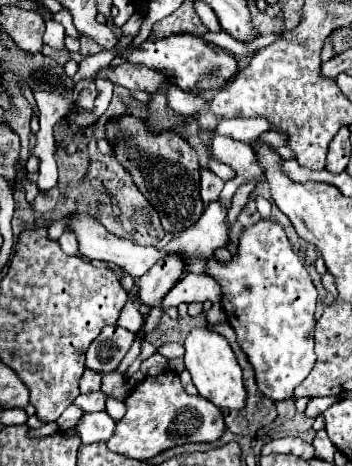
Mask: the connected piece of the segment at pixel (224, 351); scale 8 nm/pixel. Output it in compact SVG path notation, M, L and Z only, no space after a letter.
M194 327L188 333L188 337L184 341L184 347L186 347L184 363L186 363L186 369L192 375L192 381L198 389L198 395L212 401L216 407L242 409L244 401L246 401L246 389L242 385L242 369L236 361L234 351L230 349L226 337L214 333L208 327Z

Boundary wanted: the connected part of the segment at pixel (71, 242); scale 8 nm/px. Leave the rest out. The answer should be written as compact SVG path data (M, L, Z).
M65 231L59 238L58 242L60 243L61 249L67 255L74 256L77 254L78 242L73 232Z

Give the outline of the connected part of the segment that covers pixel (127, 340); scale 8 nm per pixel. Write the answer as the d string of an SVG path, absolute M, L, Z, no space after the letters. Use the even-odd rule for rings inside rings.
M118 325L104 327L86 353L86 367L98 373L114 371L128 353L134 337L136 335L124 327Z

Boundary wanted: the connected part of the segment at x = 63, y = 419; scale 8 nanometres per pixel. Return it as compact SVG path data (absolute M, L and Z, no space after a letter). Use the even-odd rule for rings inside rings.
M71 404L57 420L60 430L66 431L75 427L83 413L84 412L81 409L78 409L74 404Z

